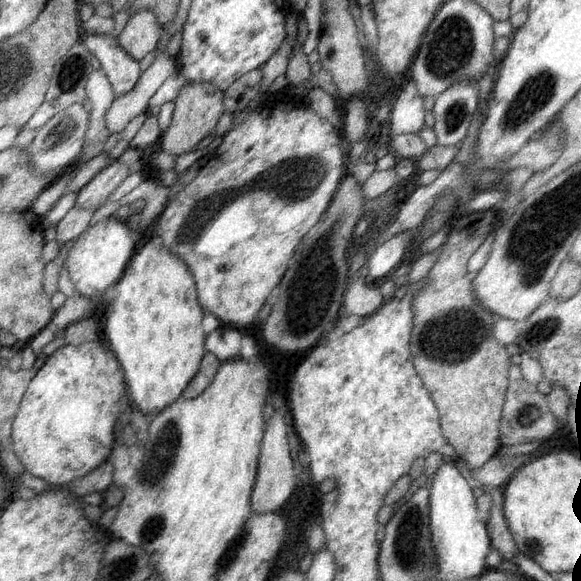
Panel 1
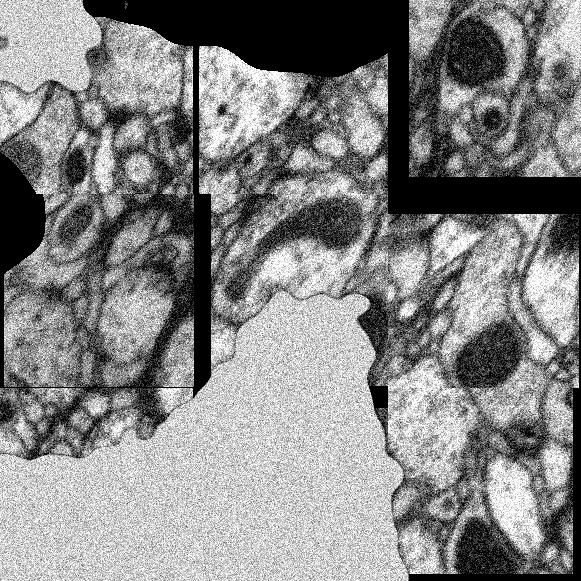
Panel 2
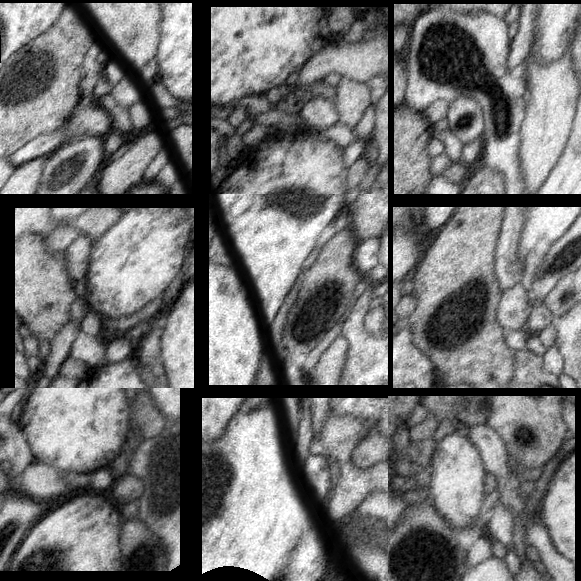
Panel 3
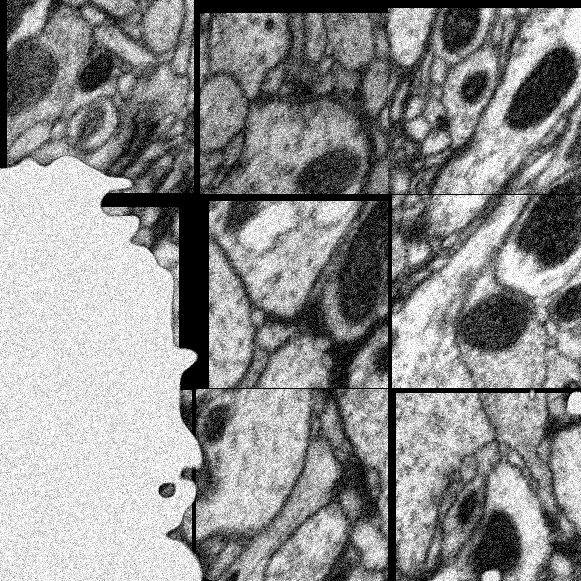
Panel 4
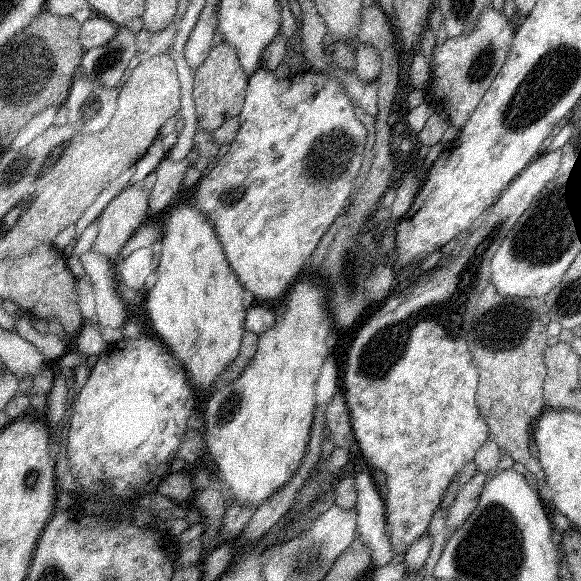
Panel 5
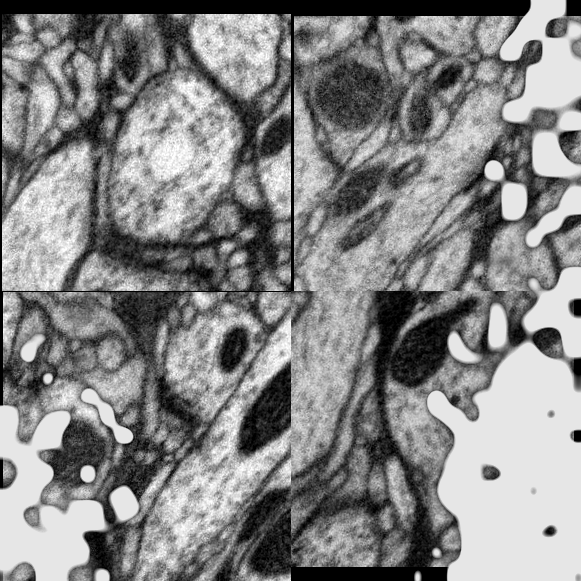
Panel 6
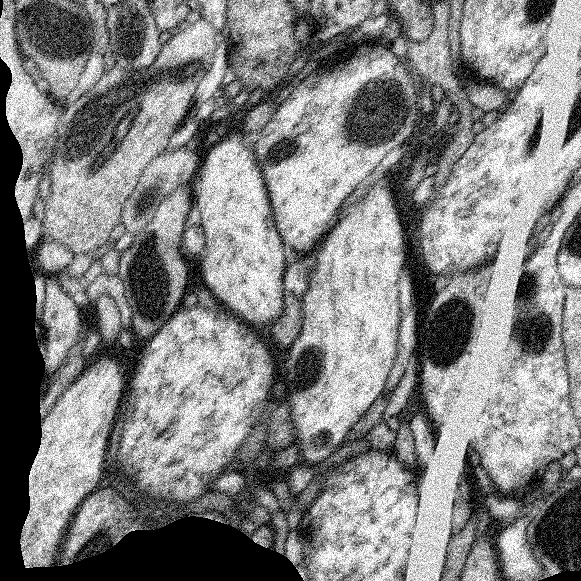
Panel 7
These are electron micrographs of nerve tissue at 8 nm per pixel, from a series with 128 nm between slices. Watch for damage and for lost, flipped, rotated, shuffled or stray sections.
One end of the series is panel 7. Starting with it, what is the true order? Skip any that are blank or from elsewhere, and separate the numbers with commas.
7, 6, 5, 4, 1, 2, 3

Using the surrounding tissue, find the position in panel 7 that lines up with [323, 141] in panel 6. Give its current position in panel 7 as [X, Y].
[36, 86]

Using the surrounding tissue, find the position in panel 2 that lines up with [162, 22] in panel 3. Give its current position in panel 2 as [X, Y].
[178, 82]

